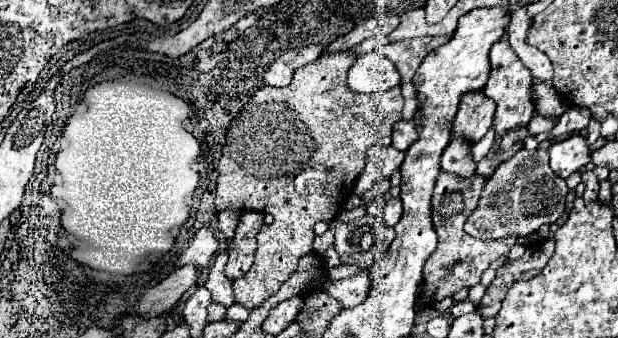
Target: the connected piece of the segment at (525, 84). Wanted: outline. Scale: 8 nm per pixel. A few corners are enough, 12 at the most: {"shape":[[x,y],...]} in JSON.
{"shape":[[506,37],[490,49],[482,89],[496,103],[494,145],[534,115],[532,73]]}

